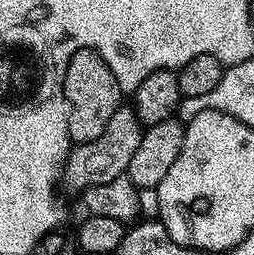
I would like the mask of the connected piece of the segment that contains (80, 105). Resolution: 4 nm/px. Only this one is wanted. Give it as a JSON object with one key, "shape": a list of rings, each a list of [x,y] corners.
{"shape":[[[95,50],[73,52],[65,68],[63,96],[69,107],[66,111],[67,135],[75,144],[97,140],[97,136],[105,132],[109,120],[113,120],[113,112],[117,112],[121,105],[121,91],[117,80],[109,64]]]}

